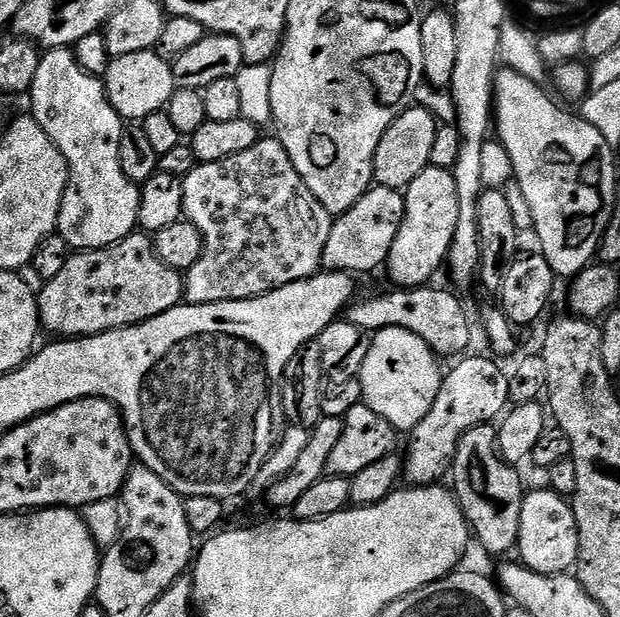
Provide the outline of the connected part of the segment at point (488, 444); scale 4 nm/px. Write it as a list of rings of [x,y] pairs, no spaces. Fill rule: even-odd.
[[[493,424],[472,427],[472,431],[468,431],[456,447],[452,470],[452,478],[454,477],[452,492],[458,498],[458,505],[462,508],[463,515],[466,516],[466,522],[470,524],[473,540],[477,544],[479,541],[482,544],[483,551],[491,553],[494,557],[500,556],[501,553],[513,554],[518,544],[520,511],[522,510],[522,498],[524,496],[522,477],[518,472],[519,470],[515,466],[509,465],[502,458],[502,452],[498,449],[498,430]]]

